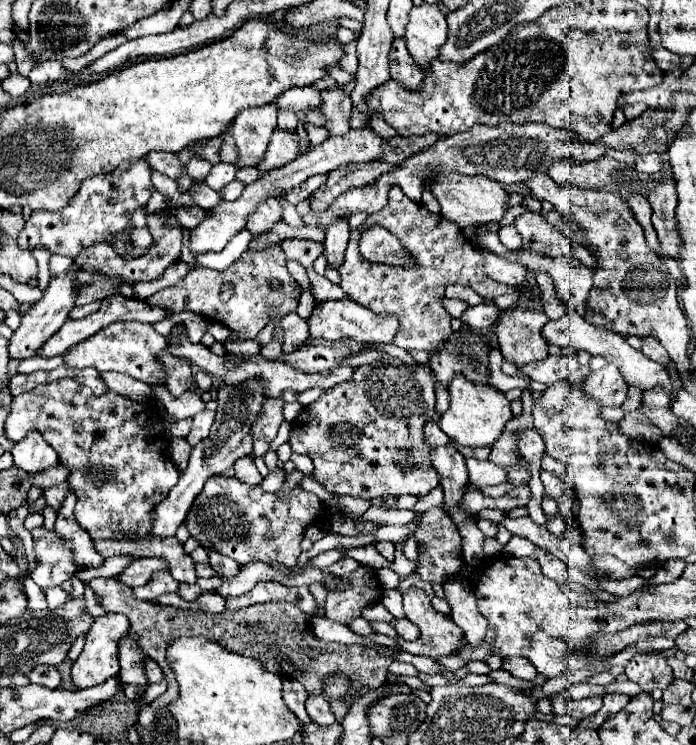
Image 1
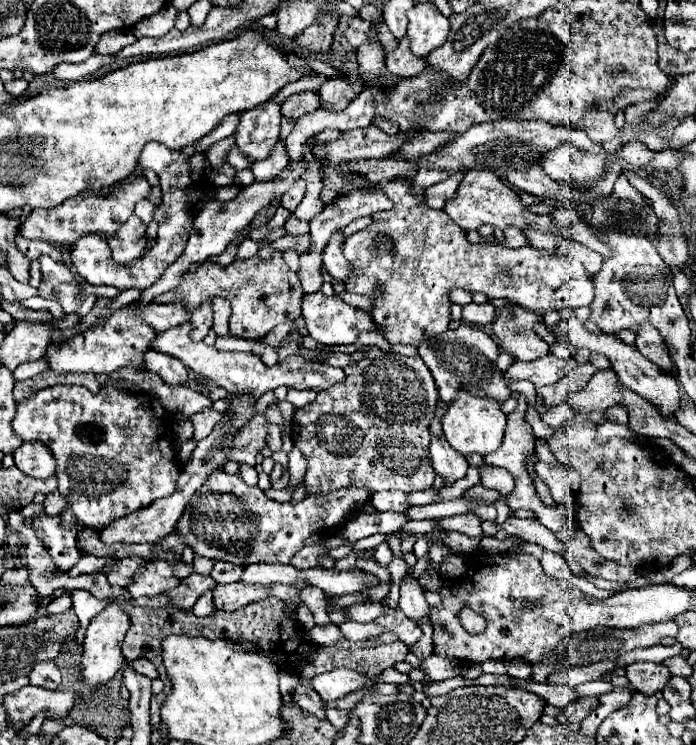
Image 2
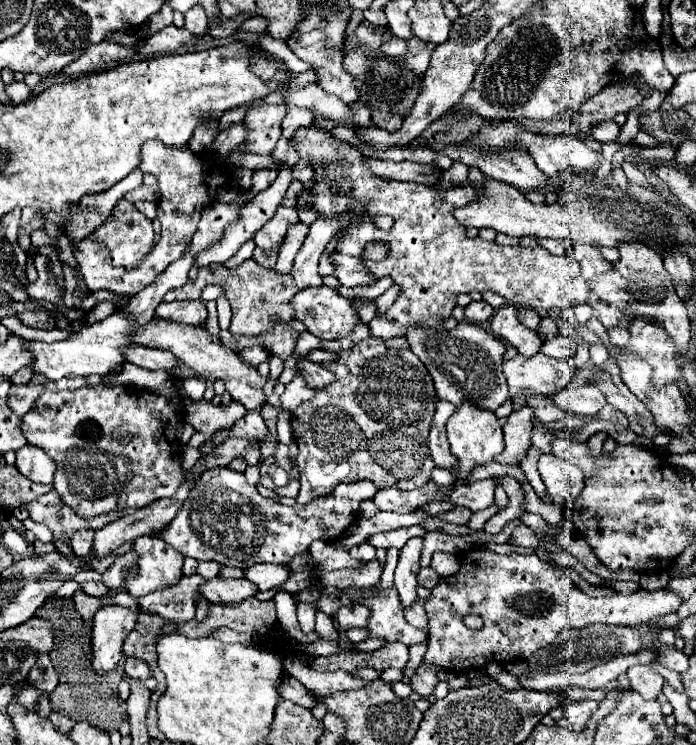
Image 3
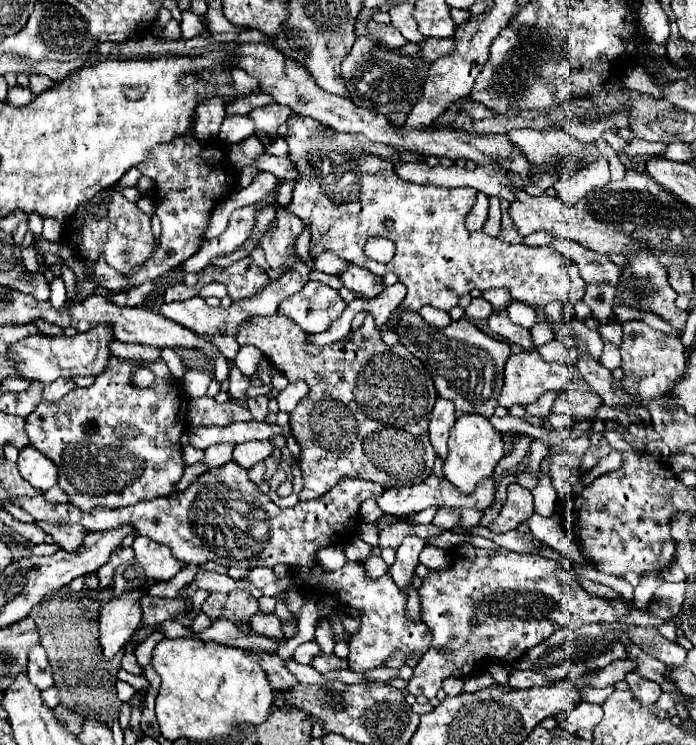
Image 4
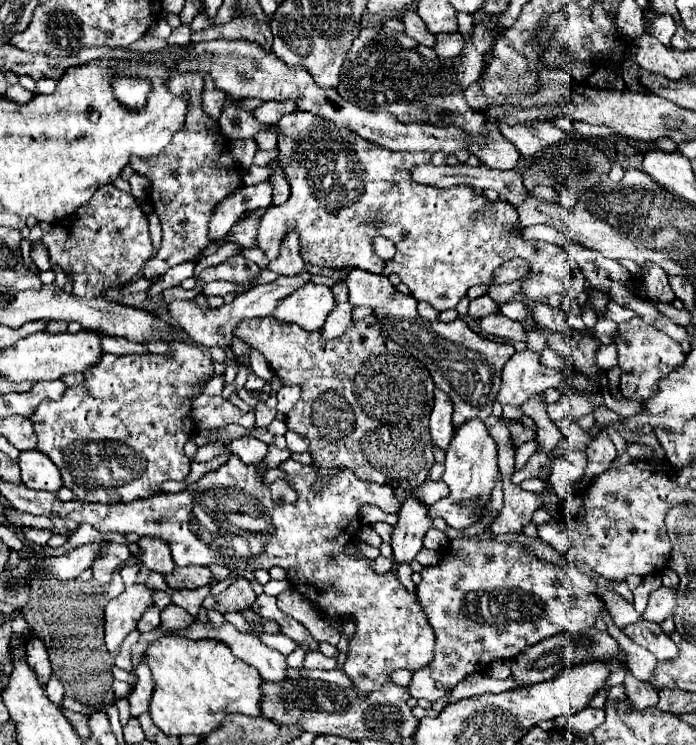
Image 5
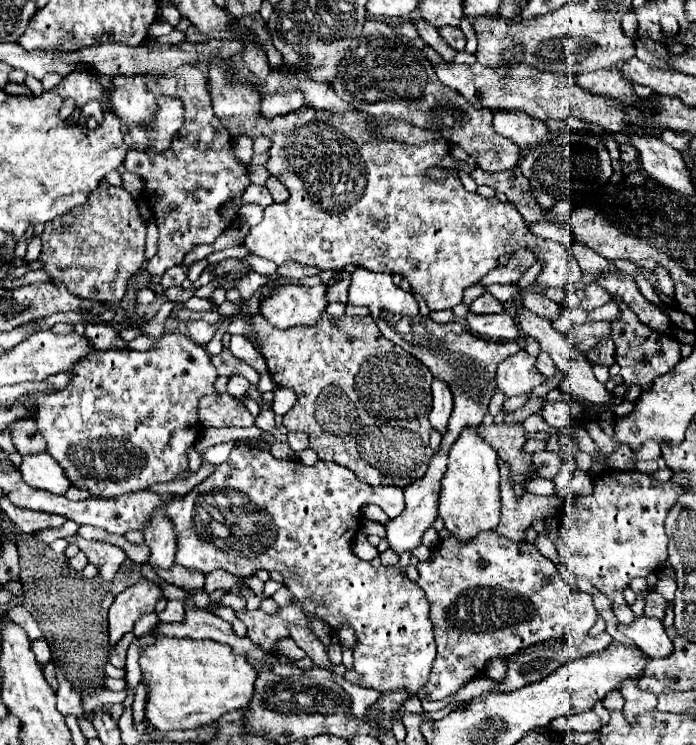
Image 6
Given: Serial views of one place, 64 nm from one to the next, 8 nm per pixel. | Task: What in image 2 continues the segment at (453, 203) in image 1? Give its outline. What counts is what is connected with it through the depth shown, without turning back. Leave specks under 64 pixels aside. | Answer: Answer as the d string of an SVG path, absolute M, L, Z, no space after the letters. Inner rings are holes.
M472 170L468 172L462 182L458 184L456 194L446 200L444 212L462 228L462 230L478 230L484 224L492 224L498 230L504 230L506 226L516 226L516 228L524 228L524 226L532 226L536 230L542 232L554 232L560 236L566 236L566 230L558 230L552 220L546 214L532 214L526 212L520 198L516 196L514 190L510 190L494 172L486 172L486 170Z

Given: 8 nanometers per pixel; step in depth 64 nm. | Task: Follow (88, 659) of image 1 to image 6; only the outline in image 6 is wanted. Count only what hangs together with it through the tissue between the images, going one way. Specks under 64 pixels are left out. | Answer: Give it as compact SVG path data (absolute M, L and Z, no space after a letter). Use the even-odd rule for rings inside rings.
M144 578L138 580L134 586L126 588L124 592L120 592L108 612L110 646L114 646L126 632L132 632L134 622L142 614L152 612L160 598L162 598L162 590Z

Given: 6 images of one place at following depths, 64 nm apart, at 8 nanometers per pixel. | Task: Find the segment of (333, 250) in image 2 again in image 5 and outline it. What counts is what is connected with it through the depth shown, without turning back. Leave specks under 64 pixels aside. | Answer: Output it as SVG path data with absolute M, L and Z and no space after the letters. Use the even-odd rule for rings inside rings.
M352 268L344 282L350 292L348 300L354 306L372 306L372 310L376 310L374 314L384 322L390 338L398 342L406 352L416 356L428 368L436 386L452 398L454 426L460 426L462 420L470 418L486 420L492 414L492 402L496 400L502 386L502 368L514 354L514 346L510 342L492 342L488 338L482 338L460 318L448 324L422 320L416 312L416 302L412 300L412 296L398 294L396 288L388 282L388 276Z

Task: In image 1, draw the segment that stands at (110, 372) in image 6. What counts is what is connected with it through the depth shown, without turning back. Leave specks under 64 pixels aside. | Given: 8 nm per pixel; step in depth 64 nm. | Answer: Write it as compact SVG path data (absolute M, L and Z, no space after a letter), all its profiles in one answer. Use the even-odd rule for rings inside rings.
M60 378L40 384L32 392L14 396L4 422L4 434L12 442L20 442L28 430L44 434L46 442L58 452L60 462L70 468L68 484L70 488L76 488L78 498L74 516L92 540L142 540L152 530L154 506L164 500L170 488L178 482L178 472L168 458L164 438L150 430L150 422L156 416L154 412L158 410L152 400L134 402L112 390L102 396L94 396L90 388L78 384L76 380Z

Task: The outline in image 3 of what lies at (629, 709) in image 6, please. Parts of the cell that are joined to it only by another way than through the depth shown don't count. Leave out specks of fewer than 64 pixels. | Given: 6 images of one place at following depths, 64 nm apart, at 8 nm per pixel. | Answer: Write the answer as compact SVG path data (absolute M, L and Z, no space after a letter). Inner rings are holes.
M636 664L628 668L626 674L630 678L630 688L640 692L646 700L656 698L662 692L664 678L650 664Z

